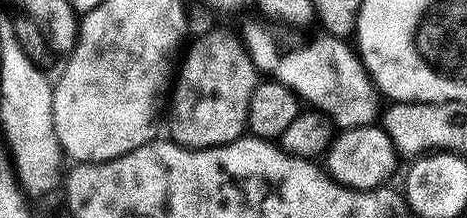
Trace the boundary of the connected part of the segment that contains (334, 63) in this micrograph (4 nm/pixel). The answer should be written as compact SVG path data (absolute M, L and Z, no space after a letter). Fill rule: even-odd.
M247 23L239 30L239 37L258 71L265 73L266 70L269 73L266 75L288 86L302 103L328 115L334 127L350 130L356 126L372 126L378 121L379 91L361 63L361 55L346 39L320 36L307 46L287 51L281 58L276 40L259 23Z

